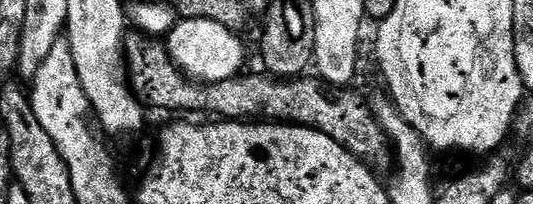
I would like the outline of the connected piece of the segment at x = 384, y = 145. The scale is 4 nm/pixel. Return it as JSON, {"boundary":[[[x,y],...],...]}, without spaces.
{"boundary":[[[141,38],[132,39],[124,47],[128,56],[128,83],[147,108],[159,107],[162,111],[211,111],[214,117],[226,121],[277,121],[291,125],[313,125],[371,168],[391,166],[392,148],[382,132],[382,126],[375,119],[371,104],[367,100],[365,103],[354,89],[323,85],[317,78],[299,77],[293,81],[281,81],[265,74],[254,75],[251,79],[235,77],[224,83],[199,85],[189,81],[174,66],[170,52],[161,42],[146,41],[146,44],[142,44]]]}

